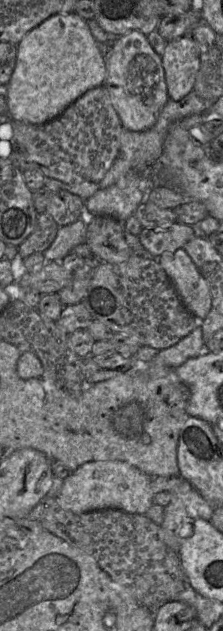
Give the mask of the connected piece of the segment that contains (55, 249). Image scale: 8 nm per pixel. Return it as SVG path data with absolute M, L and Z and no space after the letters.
M77 220L59 227L52 244L44 252L46 262L61 261L74 247L86 243L88 221Z

